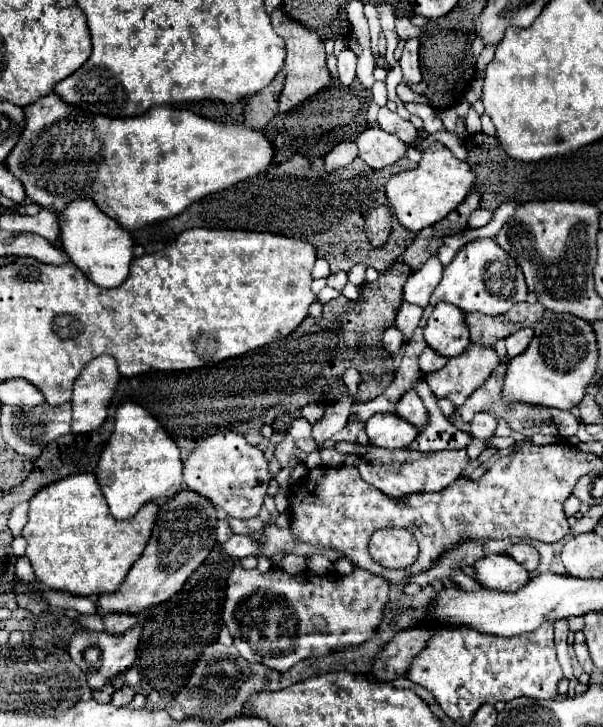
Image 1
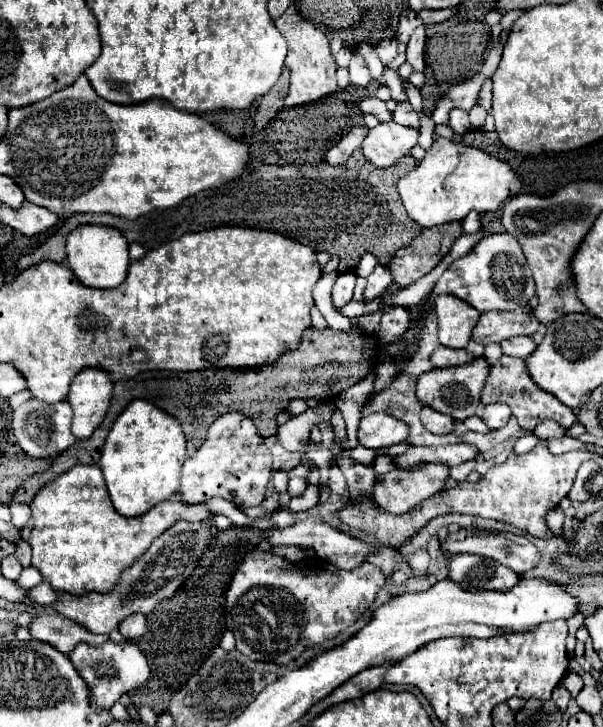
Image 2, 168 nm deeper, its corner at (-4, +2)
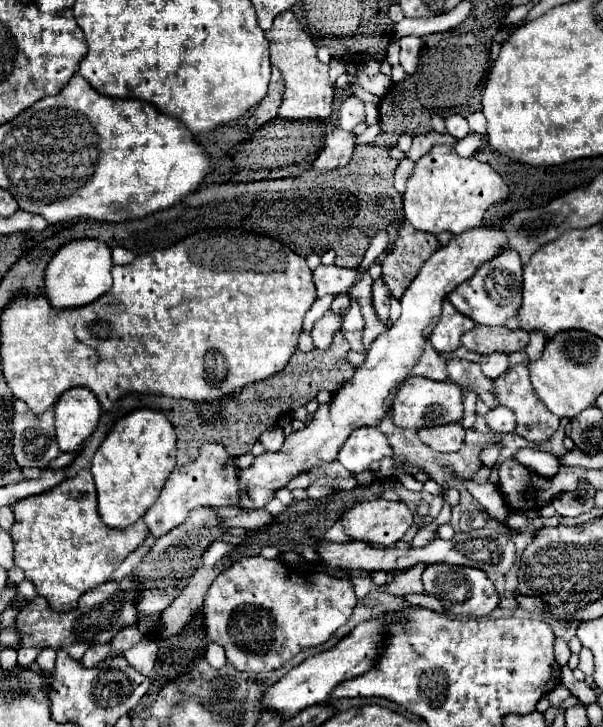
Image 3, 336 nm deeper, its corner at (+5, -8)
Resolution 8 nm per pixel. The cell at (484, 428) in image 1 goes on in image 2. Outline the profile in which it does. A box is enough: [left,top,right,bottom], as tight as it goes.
[482,404,512,430]

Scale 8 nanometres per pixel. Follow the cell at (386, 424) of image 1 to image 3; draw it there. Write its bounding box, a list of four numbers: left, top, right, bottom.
[339,426,391,474]

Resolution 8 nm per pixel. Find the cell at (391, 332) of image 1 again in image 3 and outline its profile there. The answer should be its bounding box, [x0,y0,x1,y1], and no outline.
[373,280,389,324]

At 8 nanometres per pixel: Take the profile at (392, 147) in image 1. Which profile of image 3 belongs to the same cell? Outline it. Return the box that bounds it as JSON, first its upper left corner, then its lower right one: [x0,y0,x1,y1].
[455,136,487,156]

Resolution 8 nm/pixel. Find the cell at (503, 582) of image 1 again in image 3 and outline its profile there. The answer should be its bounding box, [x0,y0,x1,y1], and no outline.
[423,564,499,616]

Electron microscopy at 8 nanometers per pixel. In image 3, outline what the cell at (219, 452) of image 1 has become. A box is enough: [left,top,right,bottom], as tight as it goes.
[143,440,241,536]

